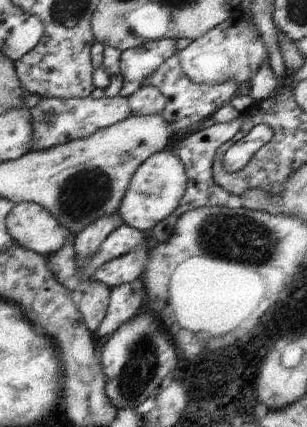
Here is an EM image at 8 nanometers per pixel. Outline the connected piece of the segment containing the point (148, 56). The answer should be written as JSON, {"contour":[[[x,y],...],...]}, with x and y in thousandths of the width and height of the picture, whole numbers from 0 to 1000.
{"contour":[[[528,89],[476,96],[469,105],[394,122],[391,166],[401,199],[388,225],[420,232],[436,213],[450,213],[482,176],[502,171],[541,138],[580,122],[577,94]]]}

